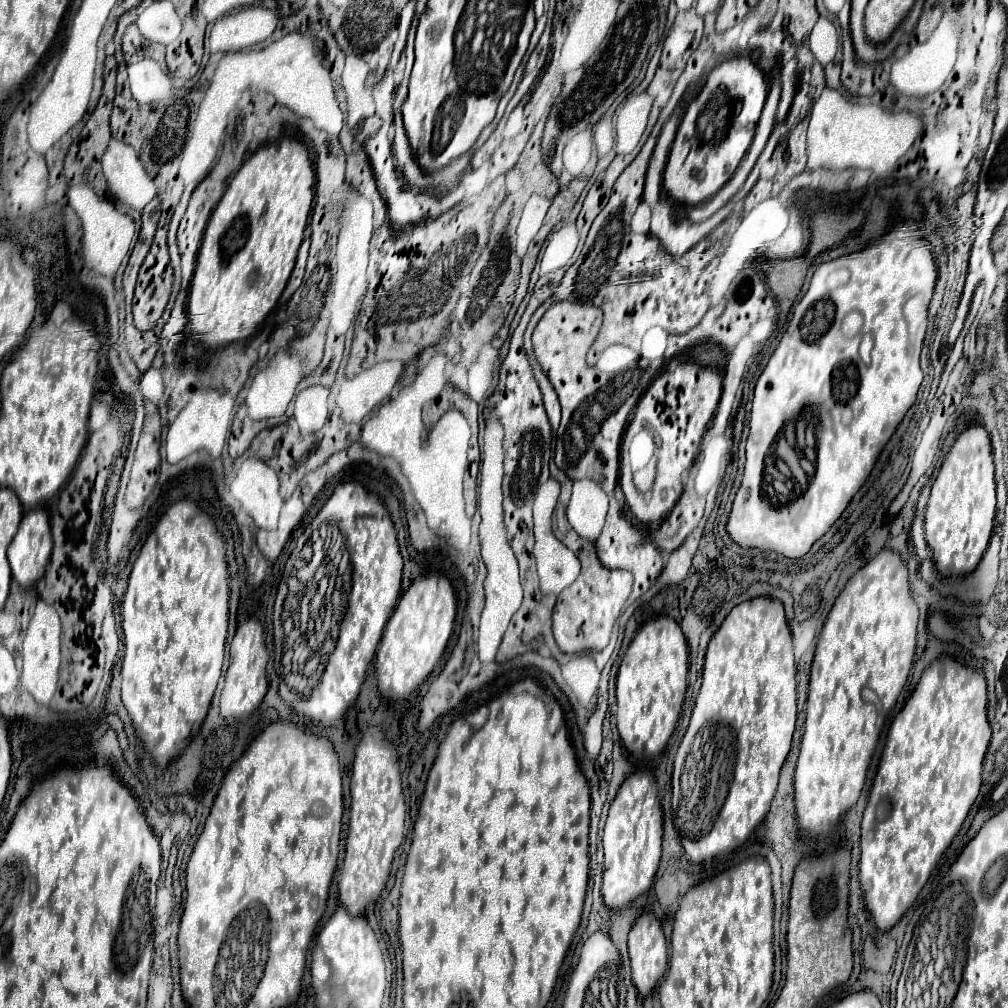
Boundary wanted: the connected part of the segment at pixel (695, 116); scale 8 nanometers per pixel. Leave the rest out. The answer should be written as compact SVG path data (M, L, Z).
M747 57L723 61L709 73L705 87L689 103L669 153L663 181L673 199L697 205L715 195L731 179L751 145L765 97L767 85L763 75Z

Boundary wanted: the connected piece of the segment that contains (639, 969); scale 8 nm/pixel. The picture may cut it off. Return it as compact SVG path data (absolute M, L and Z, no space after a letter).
M645 911L629 931L629 957L639 995L649 995L667 969L665 935L651 911Z

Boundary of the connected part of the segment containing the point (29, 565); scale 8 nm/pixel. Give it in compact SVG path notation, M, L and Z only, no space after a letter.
M41 507L35 511L25 511L19 531L7 549L13 579L21 587L35 587L35 583L43 577L45 565L51 557L51 547L53 541L47 511Z

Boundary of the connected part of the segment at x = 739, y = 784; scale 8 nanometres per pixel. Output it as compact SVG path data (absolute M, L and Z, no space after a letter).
M755 597L735 605L709 641L701 691L695 699L687 733L673 763L671 783L675 829L687 857L693 863L701 863L741 847L753 829L765 819L795 731L795 675L793 641L783 603L771 597Z

